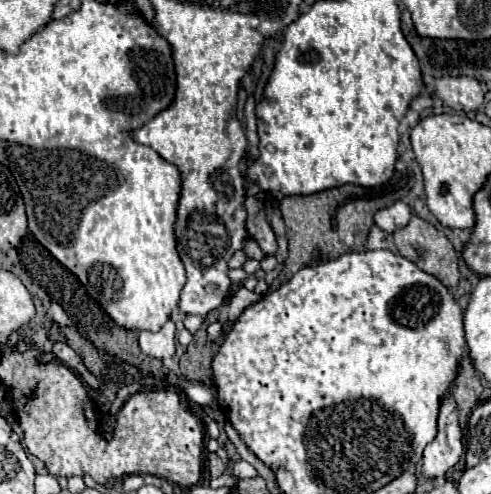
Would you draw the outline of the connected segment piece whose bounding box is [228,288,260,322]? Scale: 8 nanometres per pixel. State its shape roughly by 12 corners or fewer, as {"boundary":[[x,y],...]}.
{"boundary":[[240,288],[228,304],[228,320],[256,300],[260,294]]}

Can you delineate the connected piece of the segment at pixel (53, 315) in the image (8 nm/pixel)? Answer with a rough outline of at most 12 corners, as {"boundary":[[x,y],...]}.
{"boundary":[[52,302],[48,316],[50,320],[68,326],[66,310],[58,302]]}

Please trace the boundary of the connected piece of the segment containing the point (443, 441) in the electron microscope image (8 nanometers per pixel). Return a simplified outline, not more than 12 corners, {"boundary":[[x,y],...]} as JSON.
{"boundary":[[444,398],[422,474],[444,478],[464,454],[458,408]]}

